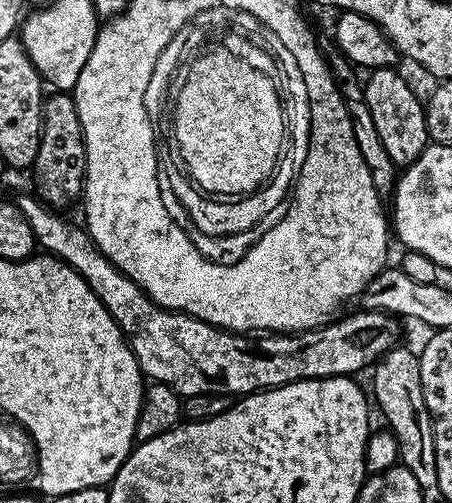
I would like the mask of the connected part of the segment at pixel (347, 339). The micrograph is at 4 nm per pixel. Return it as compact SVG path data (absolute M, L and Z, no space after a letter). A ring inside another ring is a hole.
M32 195L16 197L17 209L27 218L33 231L33 239L41 244L46 253L56 256L65 264L70 264L79 275L95 290L95 294L107 306L111 318L121 328L129 349L141 367L142 377L148 378L154 384L166 384L177 391L178 396L227 396L240 398L250 392L259 392L267 388L278 388L291 382L300 380L321 380L325 376L353 376L370 367L381 359L390 348L398 343L397 324L398 317L387 312L371 312L356 310L350 316L342 315L319 328L311 328L307 332L291 332L288 334L242 334L240 332L227 332L224 328L217 328L214 324L203 322L199 318L189 316L185 312L171 312L168 308L158 308L130 276L124 276L110 262L102 252L97 251L95 242L89 237L88 231L80 223L72 224L64 220L64 215L50 210L40 200Z

